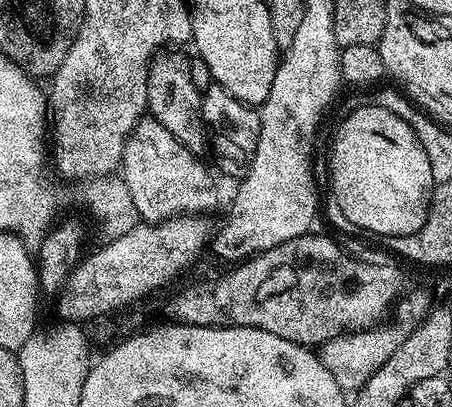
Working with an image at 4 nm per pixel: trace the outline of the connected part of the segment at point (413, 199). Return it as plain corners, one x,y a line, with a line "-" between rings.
358,106
351,109
331,143
331,195
340,213
372,236
378,231
415,231
416,225
423,223
427,187
431,187
431,171
427,171
427,159
423,159
419,143
411,139
411,131
387,111
363,111

